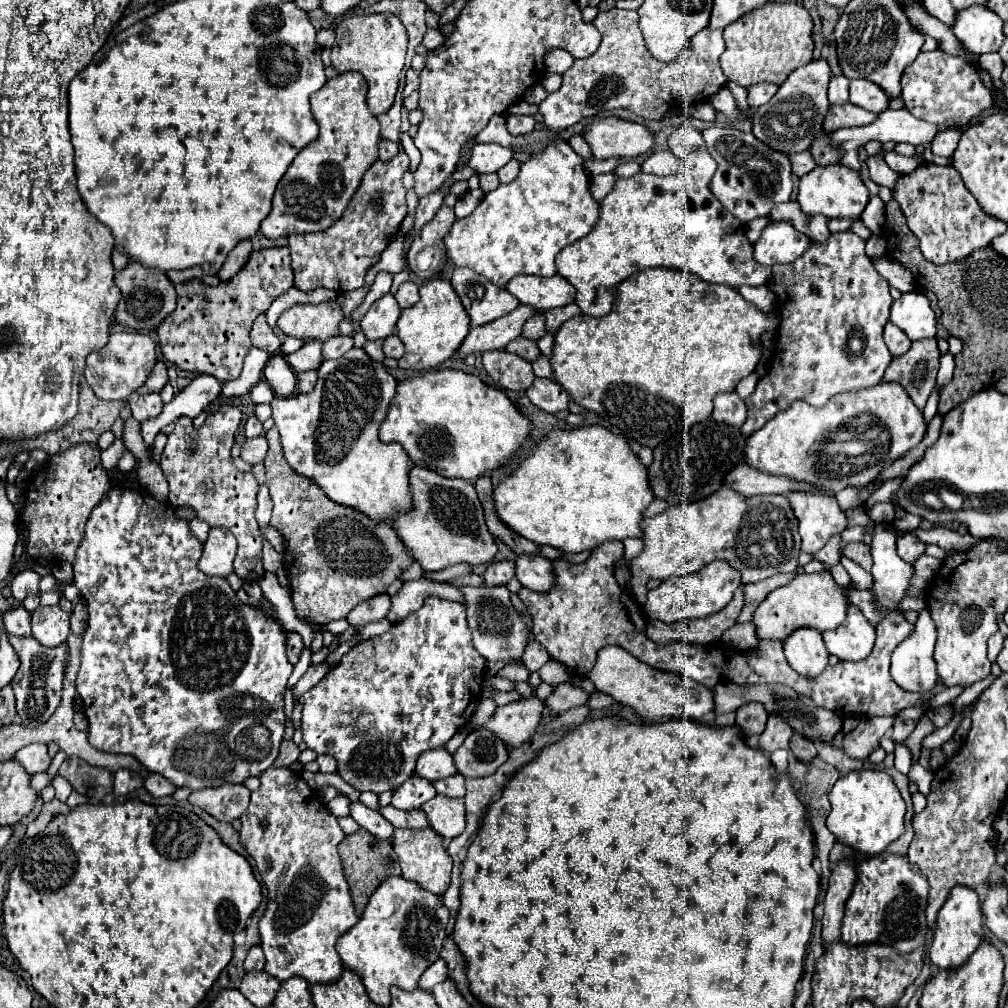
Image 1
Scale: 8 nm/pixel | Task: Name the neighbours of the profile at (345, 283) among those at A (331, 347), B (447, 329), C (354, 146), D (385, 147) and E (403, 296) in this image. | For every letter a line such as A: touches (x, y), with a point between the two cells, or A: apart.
A: apart
B: apart
C: touches (345, 208)
D: touches (389, 159)
E: apart

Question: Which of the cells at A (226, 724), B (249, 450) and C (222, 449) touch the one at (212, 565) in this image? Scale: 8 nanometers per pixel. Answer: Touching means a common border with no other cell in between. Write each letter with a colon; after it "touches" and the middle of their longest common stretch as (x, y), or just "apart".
A: touches (202, 571)
B: apart
C: touches (235, 539)

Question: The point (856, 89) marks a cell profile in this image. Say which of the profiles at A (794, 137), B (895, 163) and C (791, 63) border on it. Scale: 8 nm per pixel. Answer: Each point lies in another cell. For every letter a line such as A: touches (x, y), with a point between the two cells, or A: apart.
A: apart
B: apart
C: apart

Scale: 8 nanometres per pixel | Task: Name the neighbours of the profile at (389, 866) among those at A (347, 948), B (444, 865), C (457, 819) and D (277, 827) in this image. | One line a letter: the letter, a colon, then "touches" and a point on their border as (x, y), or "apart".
A: touches (375, 890)
B: touches (396, 856)
C: apart
D: touches (345, 877)

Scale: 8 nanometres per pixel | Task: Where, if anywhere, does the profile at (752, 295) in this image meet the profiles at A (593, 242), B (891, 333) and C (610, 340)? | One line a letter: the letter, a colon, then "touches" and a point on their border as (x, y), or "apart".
A: touches (751, 285)
B: apart
C: touches (750, 302)

